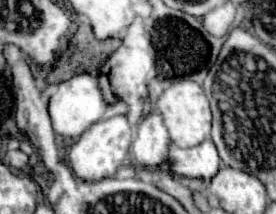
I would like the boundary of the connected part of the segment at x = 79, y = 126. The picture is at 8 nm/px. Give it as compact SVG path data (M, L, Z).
M78 74L62 84L58 84L58 90L50 98L50 118L52 118L52 128L56 134L66 136L66 138L78 138L84 130L88 130L94 122L102 120L106 112L106 102L102 98L98 78L90 74Z

